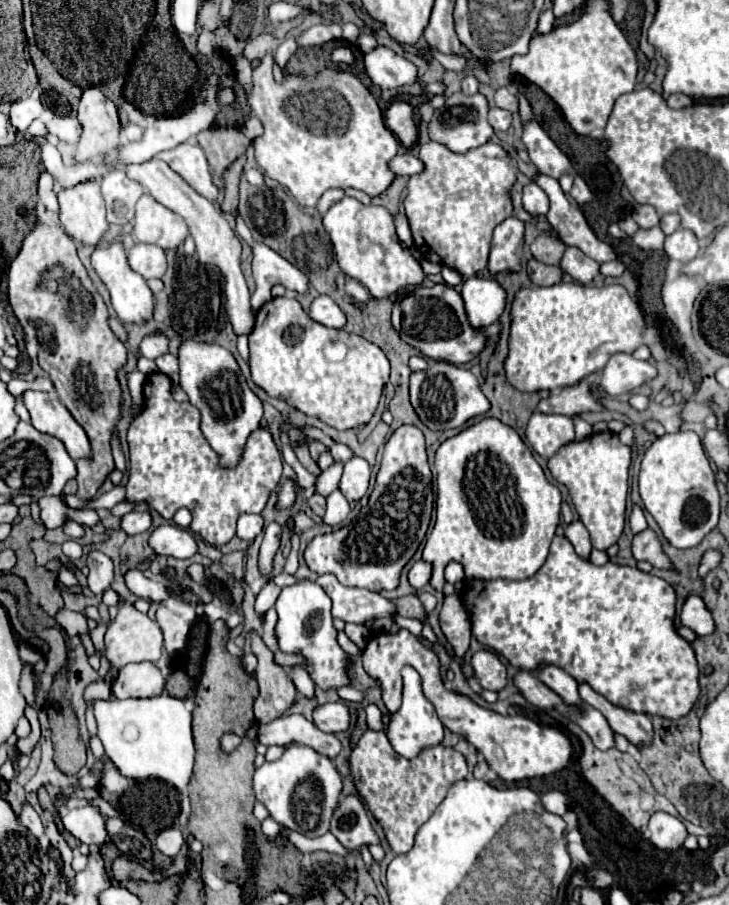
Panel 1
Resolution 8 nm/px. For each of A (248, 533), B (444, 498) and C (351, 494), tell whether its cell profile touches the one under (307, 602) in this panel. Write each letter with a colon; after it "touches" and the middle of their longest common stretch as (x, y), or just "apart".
A: apart
B: apart
C: apart

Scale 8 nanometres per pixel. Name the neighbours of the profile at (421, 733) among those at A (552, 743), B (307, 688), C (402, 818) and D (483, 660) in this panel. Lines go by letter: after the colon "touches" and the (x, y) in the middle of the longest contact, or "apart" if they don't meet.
A: touches (422, 693)
B: apart
C: touches (403, 755)
D: apart

